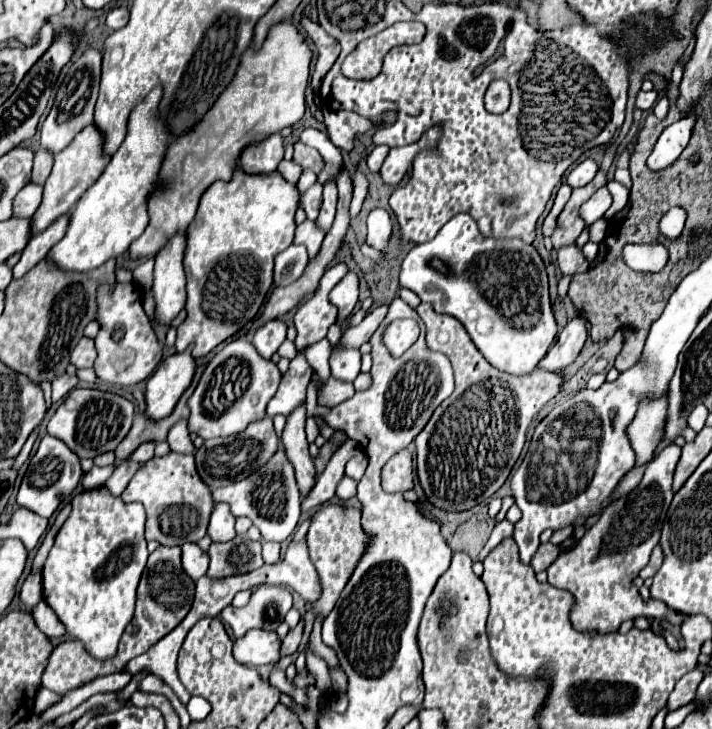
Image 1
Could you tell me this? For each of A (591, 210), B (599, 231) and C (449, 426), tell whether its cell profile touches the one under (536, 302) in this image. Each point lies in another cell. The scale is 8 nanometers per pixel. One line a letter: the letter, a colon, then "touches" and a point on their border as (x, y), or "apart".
A: apart
B: apart
C: touches (475, 344)

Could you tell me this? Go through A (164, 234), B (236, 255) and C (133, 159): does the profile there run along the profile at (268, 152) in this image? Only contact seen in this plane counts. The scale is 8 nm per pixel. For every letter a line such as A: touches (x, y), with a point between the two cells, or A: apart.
A: touches (253, 144)
B: touches (255, 173)
C: apart

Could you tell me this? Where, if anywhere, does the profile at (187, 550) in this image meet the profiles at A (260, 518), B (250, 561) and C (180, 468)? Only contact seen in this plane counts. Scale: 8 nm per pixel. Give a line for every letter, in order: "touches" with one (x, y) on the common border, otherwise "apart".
A: apart
B: touches (208, 563)
C: touches (187, 542)

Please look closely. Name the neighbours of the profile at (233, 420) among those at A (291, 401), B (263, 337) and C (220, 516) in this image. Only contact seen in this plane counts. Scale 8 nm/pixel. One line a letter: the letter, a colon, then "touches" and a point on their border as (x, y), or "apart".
A: touches (273, 396)
B: touches (258, 351)
C: apart

